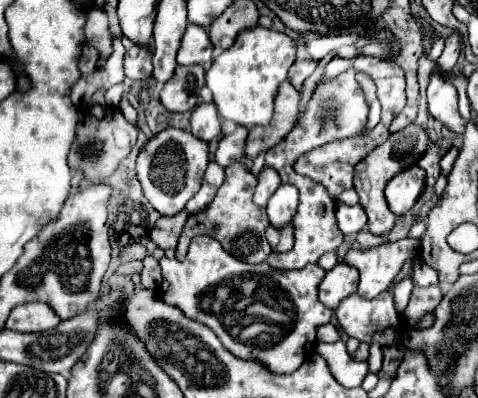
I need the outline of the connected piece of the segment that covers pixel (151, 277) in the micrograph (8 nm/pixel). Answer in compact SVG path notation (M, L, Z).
M150 254L144 260L144 270L142 270L140 276L142 276L142 286L144 288L156 288L160 284L160 280L162 280L158 260L154 260Z

